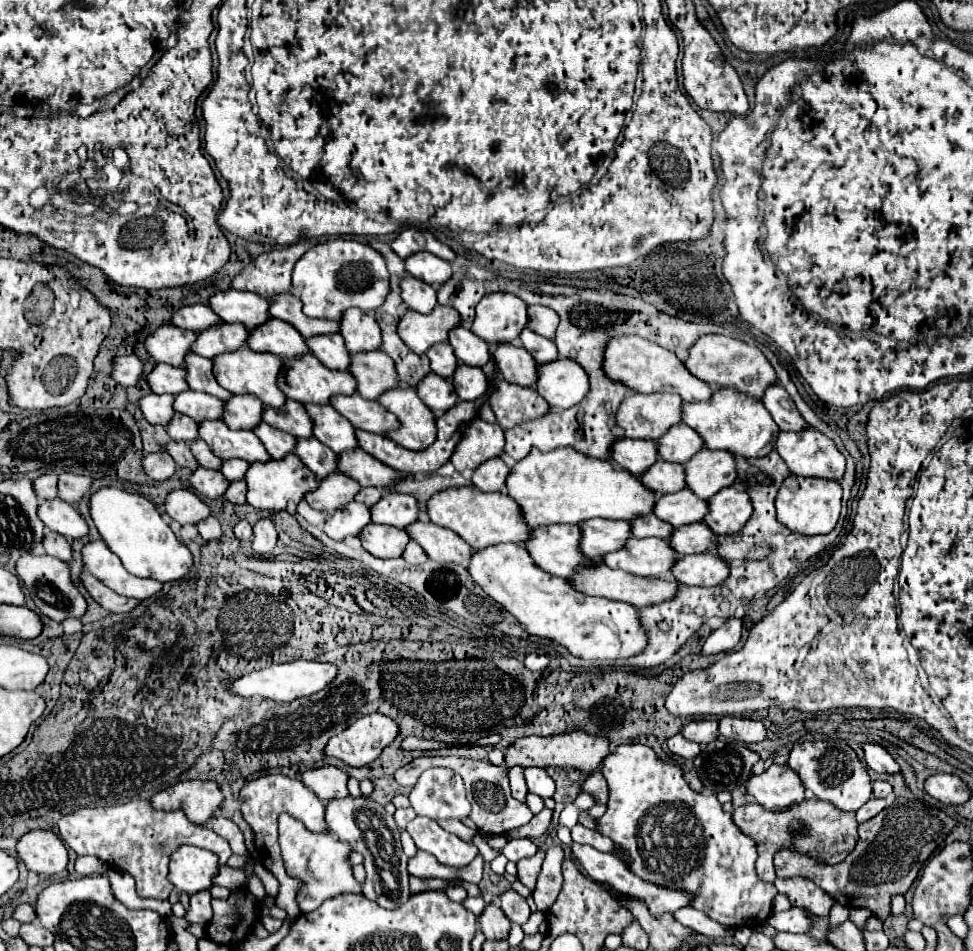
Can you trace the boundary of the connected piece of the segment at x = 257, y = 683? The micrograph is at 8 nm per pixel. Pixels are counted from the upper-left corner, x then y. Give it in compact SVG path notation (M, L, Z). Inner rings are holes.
M294 660L294 662L284 662L284 664L272 664L268 668L248 672L228 684L230 694L238 696L258 696L274 702L292 702L296 698L314 694L328 686L336 676L336 666L332 664L322 664L322 662L308 662L308 660Z

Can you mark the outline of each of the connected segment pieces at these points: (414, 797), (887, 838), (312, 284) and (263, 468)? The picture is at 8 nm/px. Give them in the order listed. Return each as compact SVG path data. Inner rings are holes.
M428 768L422 772L408 798L418 816L432 820L466 818L470 814L464 782L452 768Z
M920 800L906 804L894 804L884 808L878 816L868 822L862 822L860 840L856 848L846 856L844 862L826 866L810 856L804 856L794 850L780 850L774 858L776 876L792 878L802 876L812 880L824 892L828 892L836 902L846 908L870 908L880 920L886 920L890 914L890 898L894 894L906 894L918 876L922 864L928 856L940 846L946 834L956 826L956 820L946 816L942 810L926 806Z
M336 238L310 248L298 260L292 272L292 292L296 294L296 290L306 316L340 320L342 312L352 306L364 312L378 308L388 292L388 272L382 256L368 244Z
M288 454L282 460L272 458L268 462L252 462L246 470L244 480L248 484L246 500L250 506L258 510L286 510L288 504L298 504L304 498L304 494L314 490L318 484L314 474L294 454Z

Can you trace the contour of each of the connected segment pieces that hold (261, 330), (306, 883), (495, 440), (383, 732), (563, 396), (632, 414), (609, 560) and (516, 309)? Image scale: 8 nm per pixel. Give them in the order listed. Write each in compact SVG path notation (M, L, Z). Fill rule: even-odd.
M266 320L264 324L252 328L246 338L248 348L254 352L270 352L280 358L298 358L298 352L308 352L306 342L296 328L290 328L284 320Z
M288 814L278 816L278 842L282 850L282 860L286 866L286 872L300 880L302 886L296 894L296 902L302 912L312 912L318 908L326 898L336 896L338 892L354 892L360 894L362 886L352 876L352 864L348 862L352 848L350 844L338 840L334 834L316 834L304 828L304 824Z
M482 418L470 420L450 456L450 462L458 472L466 468L474 470L486 460L500 456L502 444L504 444L504 432L498 424L488 424Z
M380 712L366 714L328 742L326 756L340 758L348 766L356 768L366 766L374 762L386 746L392 744L398 732L400 728L392 718Z
M558 358L538 366L536 390L552 408L572 408L588 392L588 376L580 364Z
M628 394L616 412L616 424L624 428L626 438L658 440L670 426L680 422L680 406L682 400L676 394Z
M630 538L620 550L608 552L602 560L610 568L634 572L636 576L658 576L670 572L676 554L662 538Z
M492 292L476 306L472 332L488 344L512 342L526 326L526 304L510 292Z

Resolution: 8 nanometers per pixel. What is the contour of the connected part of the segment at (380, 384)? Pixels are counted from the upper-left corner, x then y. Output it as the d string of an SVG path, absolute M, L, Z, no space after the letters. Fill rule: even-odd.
M380 350L350 354L352 362L348 372L356 378L356 392L366 400L378 400L382 390L396 388L398 380L394 376L394 362Z

